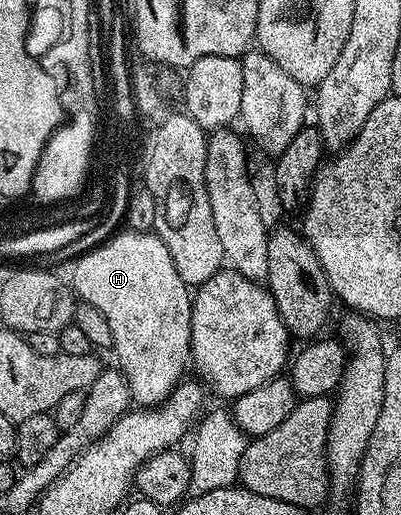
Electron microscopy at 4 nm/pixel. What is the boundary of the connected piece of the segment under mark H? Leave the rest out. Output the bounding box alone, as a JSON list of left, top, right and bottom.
[71,231,193,407]

